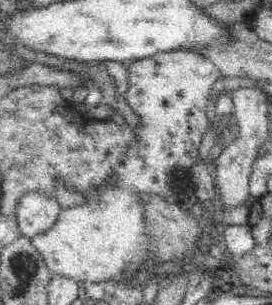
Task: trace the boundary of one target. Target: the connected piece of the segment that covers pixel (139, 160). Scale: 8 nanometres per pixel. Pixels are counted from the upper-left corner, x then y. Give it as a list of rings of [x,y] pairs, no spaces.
[[[190,49],[158,52],[141,60],[132,60],[126,66],[129,72],[129,89],[125,93],[125,99],[143,126],[134,127],[135,143],[116,163],[116,167],[112,167],[107,179],[114,180],[112,188],[99,189],[98,194],[92,194],[80,206],[61,209],[58,221],[50,229],[31,238],[35,250],[53,274],[62,274],[77,282],[95,284],[132,277],[138,273],[142,259],[157,259],[146,233],[146,208],[139,195],[156,194],[172,201],[174,194],[180,195],[191,189],[189,177],[192,173],[189,169],[198,161],[199,147],[209,123],[207,106],[215,95],[213,86],[221,76],[216,65]]]

